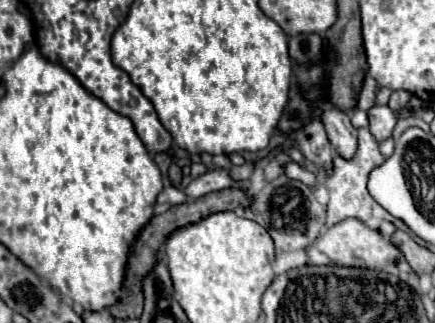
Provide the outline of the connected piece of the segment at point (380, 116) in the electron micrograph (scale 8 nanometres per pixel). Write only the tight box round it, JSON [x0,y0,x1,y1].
[367,106,399,142]

